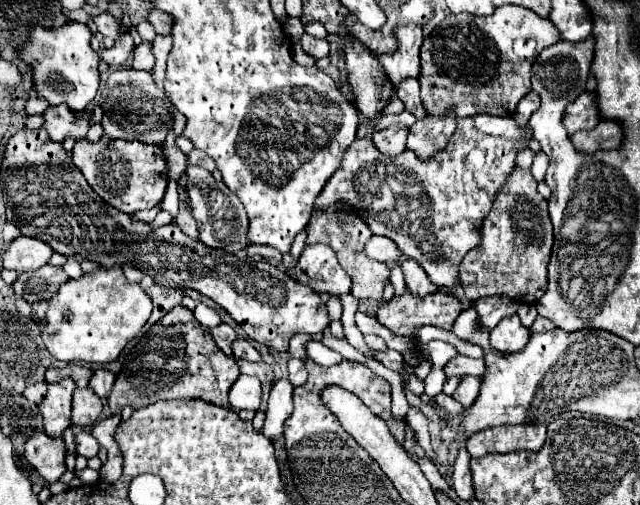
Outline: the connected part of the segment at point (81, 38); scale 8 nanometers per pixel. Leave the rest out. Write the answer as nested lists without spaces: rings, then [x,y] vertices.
[[[67,23],[57,29],[35,27],[27,39],[21,59],[31,63],[37,93],[51,105],[65,103],[71,111],[79,113],[93,101],[99,87],[99,55],[91,49],[91,31],[83,23]]]

